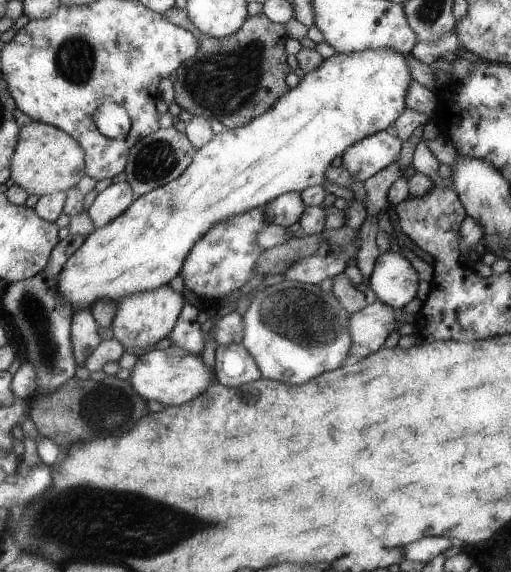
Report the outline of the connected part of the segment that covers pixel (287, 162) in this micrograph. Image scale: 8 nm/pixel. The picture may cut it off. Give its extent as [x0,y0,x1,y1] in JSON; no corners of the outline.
[60,49,412,310]

